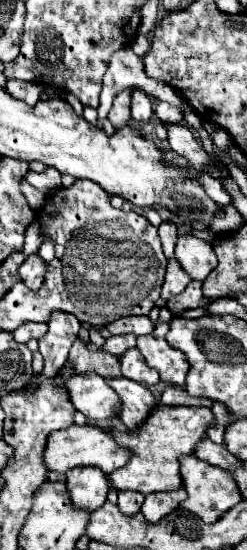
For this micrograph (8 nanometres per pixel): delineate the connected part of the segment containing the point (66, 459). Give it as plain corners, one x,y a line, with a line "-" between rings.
70,425
68,429
60,429
54,431
52,435
48,435
48,443
44,449
44,465
48,467
48,471
58,471
58,473
66,473
72,467
78,465
92,465
102,469
106,475
112,473
114,469
120,469
128,463
130,453
124,451
124,447
120,447
108,433
104,433
100,427
90,427
90,425

